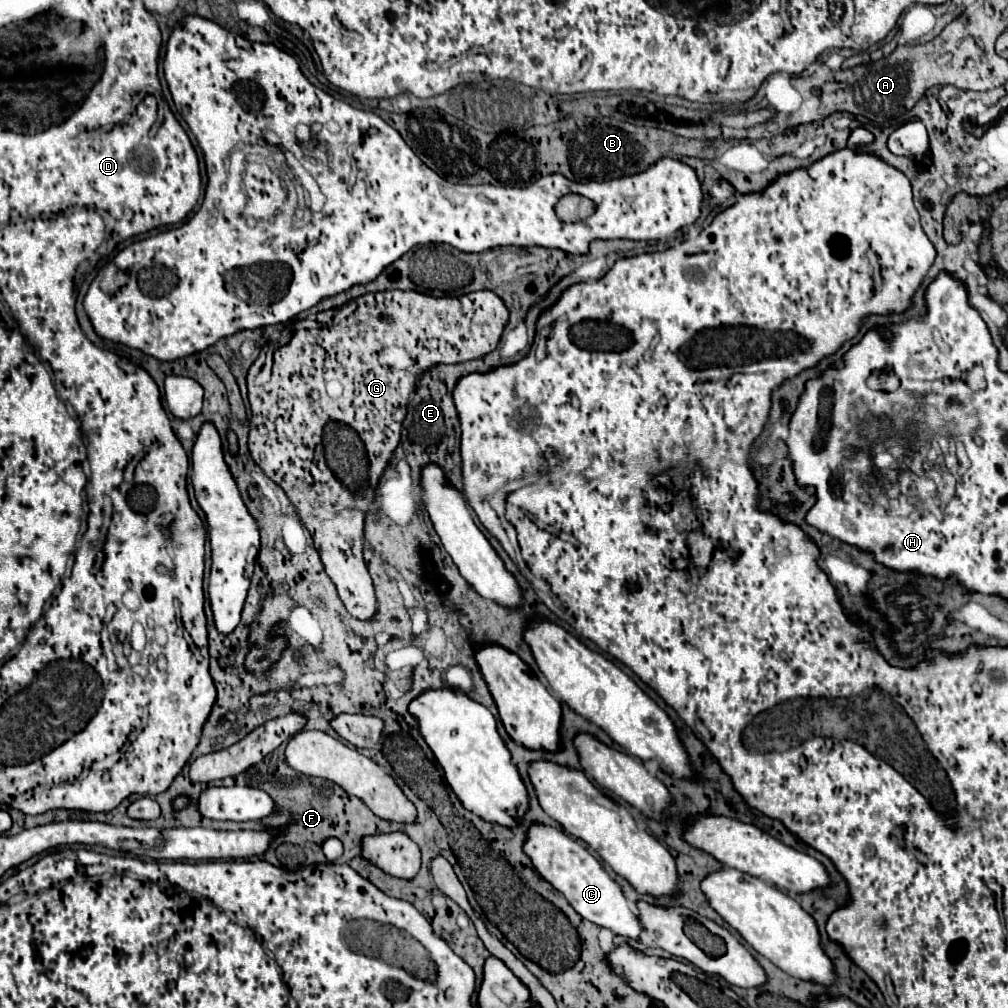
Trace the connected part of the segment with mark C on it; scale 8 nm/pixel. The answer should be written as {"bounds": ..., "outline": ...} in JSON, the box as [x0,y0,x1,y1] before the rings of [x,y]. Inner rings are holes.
{"bounds":[524,826,642,940],"outline":[[[532,826],[528,830],[528,840],[524,852],[532,858],[534,868],[544,880],[548,880],[556,890],[560,890],[570,906],[588,922],[594,922],[602,928],[610,928],[614,934],[620,934],[630,940],[642,940],[642,926],[636,912],[630,908],[620,886],[606,874],[598,860],[574,838],[562,830],[550,826]]]}

